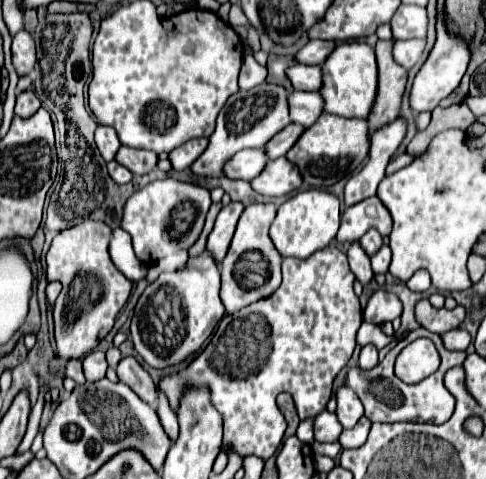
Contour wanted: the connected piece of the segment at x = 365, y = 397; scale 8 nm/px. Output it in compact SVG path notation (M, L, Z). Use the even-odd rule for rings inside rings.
M418 328L414 332L410 332L404 340L400 340L396 344L396 348L392 348L386 358L372 370L364 372L360 370L358 366L356 368L350 368L348 372L348 378L346 378L346 384L358 394L358 398L362 400L364 404L364 416L370 420L370 422L420 422L420 424L442 424L448 420L448 416L452 416L452 408L454 408L454 396L446 392L444 388L444 372L456 364L462 364L464 362L464 356L466 352L450 352L442 346L442 340L438 334L432 334L428 332L426 328ZM420 336L426 336L434 342L438 354L440 354L440 368L438 372L430 374L426 380L418 382L418 384L404 384L402 380L396 378L394 374L394 360L398 356L398 352L412 340L420 338Z

